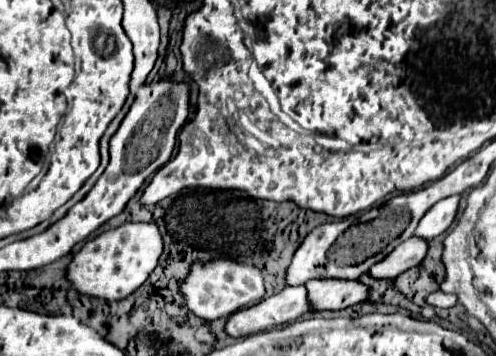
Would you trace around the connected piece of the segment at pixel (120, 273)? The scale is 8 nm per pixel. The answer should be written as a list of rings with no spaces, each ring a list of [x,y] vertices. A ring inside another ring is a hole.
[[[123,224],[89,240],[69,262],[67,280],[85,296],[119,302],[131,296],[153,272],[163,252],[163,240],[155,224]]]

